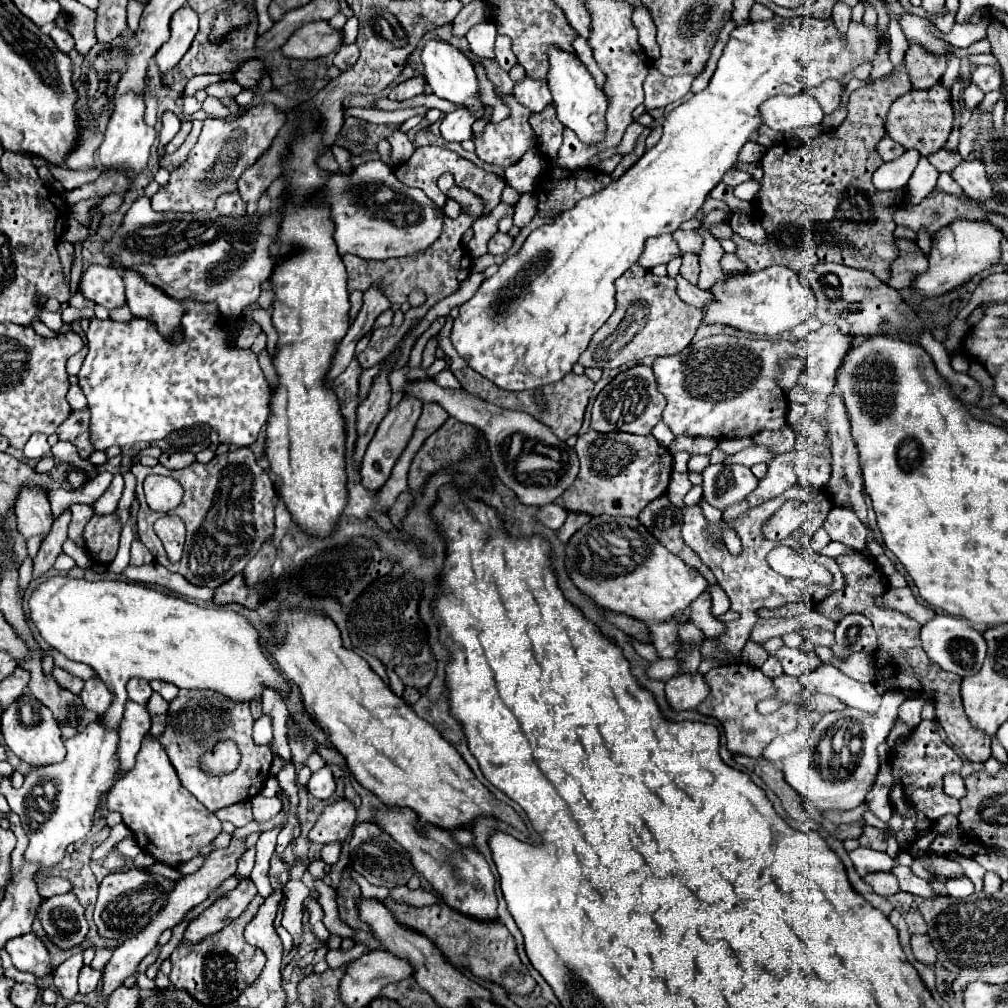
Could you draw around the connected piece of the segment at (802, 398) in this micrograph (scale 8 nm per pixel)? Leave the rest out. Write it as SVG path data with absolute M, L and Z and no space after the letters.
M798 381L798 385L787 393L787 399L791 403L806 404L806 389L804 389L804 385L800 381Z

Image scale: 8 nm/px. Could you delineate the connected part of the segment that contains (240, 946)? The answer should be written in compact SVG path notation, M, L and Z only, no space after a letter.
M256 895L254 901L246 907L246 911L236 921L228 923L214 937L208 937L208 955L206 957L196 955L196 945L194 947L190 947L190 945L176 947L176 951L170 955L170 961L172 961L170 983L176 989L184 989L198 1003L202 1003L206 1007L222 1007L222 1005L238 999L238 995L260 977L260 971L266 965L264 951L250 947L242 937L244 927L252 921L254 911L258 911L258 907L262 903L264 903L264 897Z

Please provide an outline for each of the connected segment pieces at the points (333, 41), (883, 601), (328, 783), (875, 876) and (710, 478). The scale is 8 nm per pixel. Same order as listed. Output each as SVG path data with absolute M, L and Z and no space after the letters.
M326 21L304 23L292 33L292 37L282 47L288 59L316 59L332 53L342 45L342 31L332 29Z
M904 587L904 589L888 589L884 597L878 599L878 605L882 607L892 607L912 619L916 619L920 625L928 623L930 619L934 619L934 611L922 603L916 601L914 593L910 587Z
M322 767L320 771L312 773L312 777L308 781L310 795L314 795L318 799L328 799L334 793L334 789L336 789L336 781L328 767Z
M870 873L864 881L882 897L892 897L898 893L898 879L892 873Z
M710 465L704 469L702 477L706 501L710 501L710 505L718 507L720 511L732 503L746 499L746 495L758 485L758 479L746 465Z

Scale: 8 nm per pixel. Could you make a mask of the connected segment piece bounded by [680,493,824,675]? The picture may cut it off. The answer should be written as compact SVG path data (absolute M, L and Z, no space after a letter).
M782 493L782 495L778 495L778 497L774 497L774 499L766 501L766 503L762 503L762 505L758 505L758 507L750 507L746 513L742 513L740 517L736 517L734 521L728 521L728 523L726 523L724 519L720 519L718 525L712 527L710 533L714 533L714 535L718 537L718 541L720 541L720 539L724 541L722 531L724 531L726 527L734 529L734 531L738 533L740 541L742 541L742 553L740 553L740 555L732 555L728 549L722 549L722 547L718 549L716 543L714 543L708 535L704 535L708 521L706 521L706 517L702 515L700 505L684 507L684 509L682 509L682 521L684 521L684 523L682 523L680 535L682 535L684 545L688 545L688 547L712 569L712 573L714 573L716 579L718 579L718 585L724 589L724 593L726 593L728 599L730 599L730 609L736 611L736 613L740 613L740 619L736 619L734 623L726 623L726 631L724 631L722 635L714 637L714 641L718 641L718 643L722 645L722 649L728 651L730 655L734 655L736 659L732 659L732 661L710 661L710 659L702 659L702 663L700 663L700 667L698 667L698 671L700 671L702 675L708 673L710 669L718 667L718 665L730 665L730 663L740 661L740 651L742 651L742 647L744 647L746 641L748 641L748 629L750 629L750 625L754 625L754 621L758 621L756 609L760 609L760 607L776 609L776 607L782 607L782 605L788 605L788 603L798 603L798 601L804 601L804 603L810 601L810 605L814 605L814 603L820 603L820 601L824 599L824 587L812 585L812 583L808 583L806 579L788 579L788 577L782 577L782 575L778 575L776 571L772 571L770 565L768 565L768 561L766 561L766 555L768 555L774 547L778 547L778 545L790 545L790 547L794 547L794 549L798 547L792 537L788 537L788 539L784 539L784 541L778 541L778 543L762 541L762 521L770 519L772 513L784 503L784 499L786 499L786 497L784 497L784 493Z

